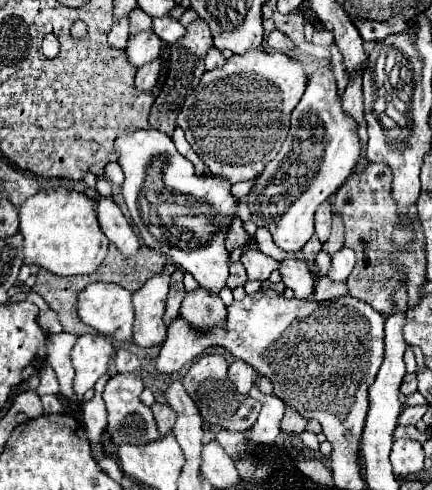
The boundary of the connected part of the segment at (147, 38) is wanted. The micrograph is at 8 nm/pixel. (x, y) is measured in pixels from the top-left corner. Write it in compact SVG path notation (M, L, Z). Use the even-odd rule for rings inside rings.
M153 29L151 31L143 31L143 33L137 33L135 37L129 37L125 53L129 57L129 63L135 69L139 69L141 65L147 65L147 63L159 59L161 41L159 41L159 37L155 35Z

